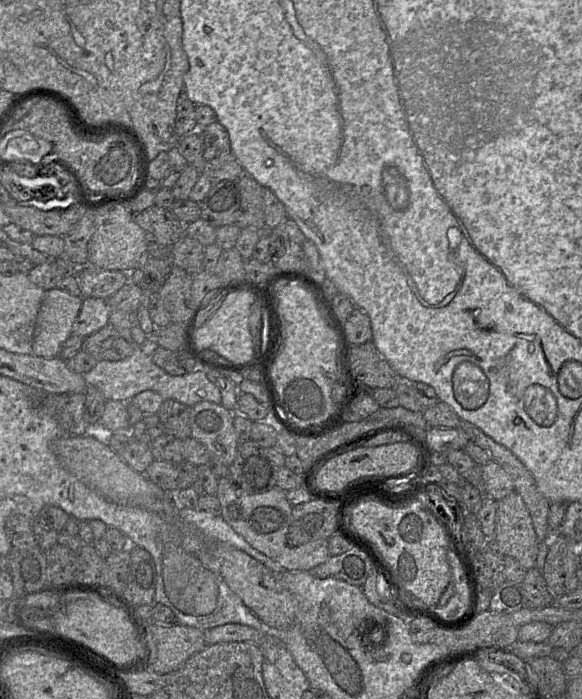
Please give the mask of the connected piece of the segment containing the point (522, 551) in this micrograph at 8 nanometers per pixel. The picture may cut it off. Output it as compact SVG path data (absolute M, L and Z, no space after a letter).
M513 491L497 501L496 527L493 538L504 556L516 559L526 570L535 567L539 551L539 539L536 535L530 513L521 498Z

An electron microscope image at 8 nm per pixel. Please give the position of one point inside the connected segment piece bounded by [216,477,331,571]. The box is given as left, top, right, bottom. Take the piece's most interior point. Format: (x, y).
(262, 519)

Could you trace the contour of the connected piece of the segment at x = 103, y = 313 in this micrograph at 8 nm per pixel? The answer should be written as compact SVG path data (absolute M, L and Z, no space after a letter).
M83 298L81 310L72 328L72 335L86 338L109 325L111 309L107 299Z

